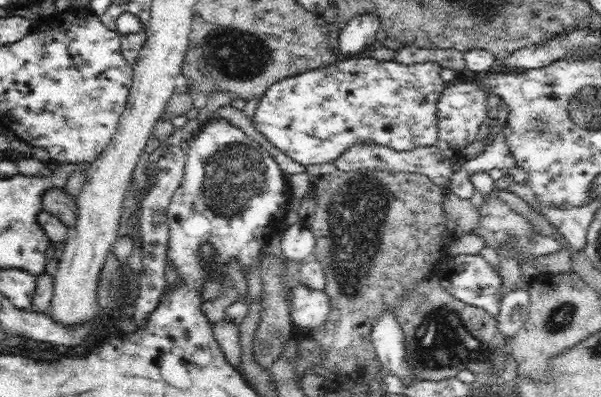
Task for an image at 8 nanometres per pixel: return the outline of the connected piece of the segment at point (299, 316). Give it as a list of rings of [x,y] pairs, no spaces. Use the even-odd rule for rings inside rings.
[[[298,283],[293,288],[291,322],[300,334],[308,337],[310,330],[324,324],[330,312],[329,297],[324,290],[314,290]]]

